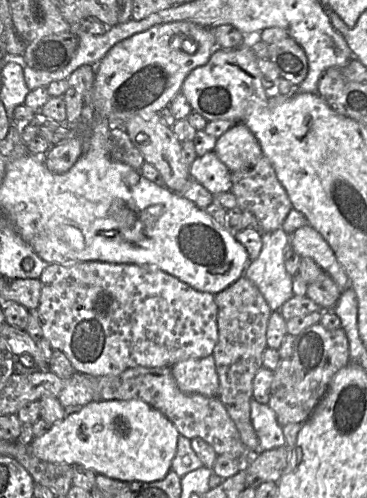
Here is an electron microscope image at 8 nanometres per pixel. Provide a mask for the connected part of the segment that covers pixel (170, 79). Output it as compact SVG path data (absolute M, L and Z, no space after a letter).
M187 21L158 24L117 43L96 65L93 84L94 116L106 117L112 130L115 127L124 128L124 124L135 115L158 113L168 107L173 97L180 92L187 75L206 64L216 49L218 46L210 28Z

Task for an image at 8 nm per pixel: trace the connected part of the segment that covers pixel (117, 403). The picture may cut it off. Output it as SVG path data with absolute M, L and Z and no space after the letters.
M139 399L98 400L56 422L29 447L38 459L56 464L82 465L120 481L162 480L177 452L180 433L158 409Z

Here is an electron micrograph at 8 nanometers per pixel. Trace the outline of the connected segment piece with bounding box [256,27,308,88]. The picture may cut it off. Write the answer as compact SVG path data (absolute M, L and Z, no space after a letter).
M278 27L266 28L256 36L266 44L268 59L276 66L280 77L298 87L308 73L308 61L303 49Z

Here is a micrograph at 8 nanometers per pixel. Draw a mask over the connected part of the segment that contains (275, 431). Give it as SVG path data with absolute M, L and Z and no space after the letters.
M253 397L250 401L251 421L259 439L256 453L285 446L286 440L275 412L267 404L260 404Z

